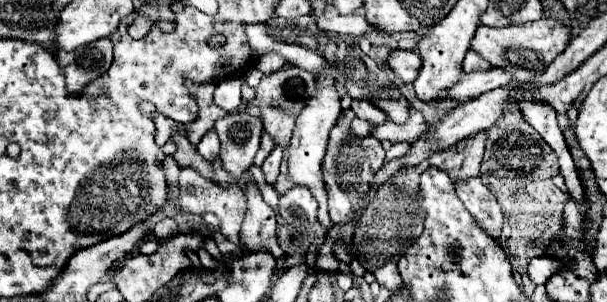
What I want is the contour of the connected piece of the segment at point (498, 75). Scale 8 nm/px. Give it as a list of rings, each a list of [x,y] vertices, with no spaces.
[[[491,67],[489,71],[477,71],[477,73],[463,73],[461,81],[447,91],[447,97],[461,103],[475,99],[491,89],[505,87],[511,81],[513,81],[511,75],[507,75],[507,71],[503,71],[501,67]]]

